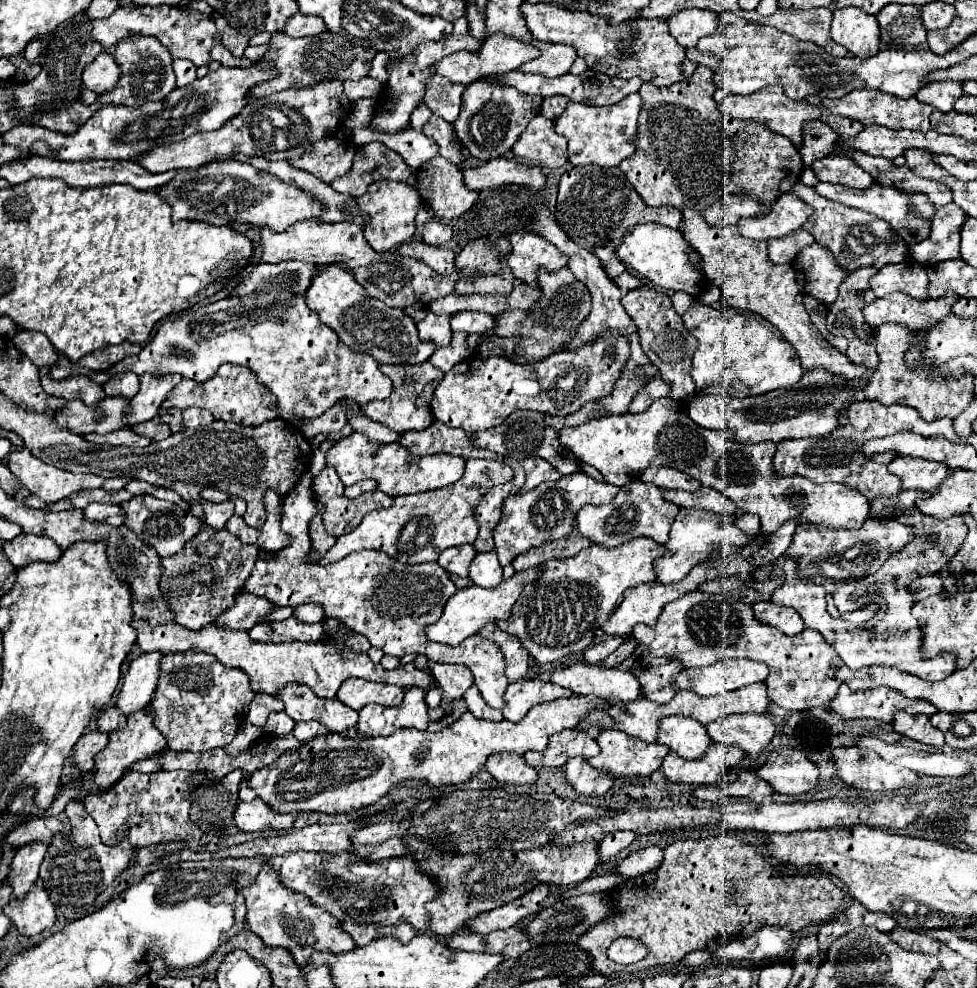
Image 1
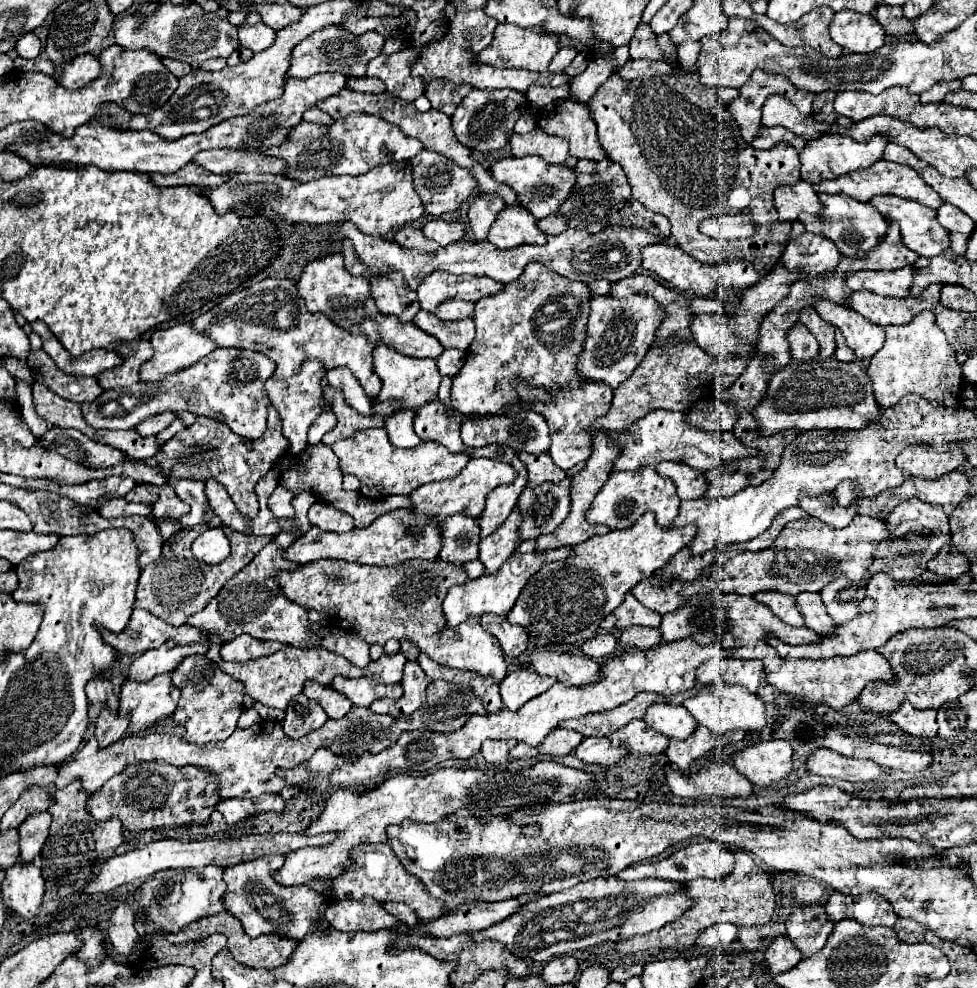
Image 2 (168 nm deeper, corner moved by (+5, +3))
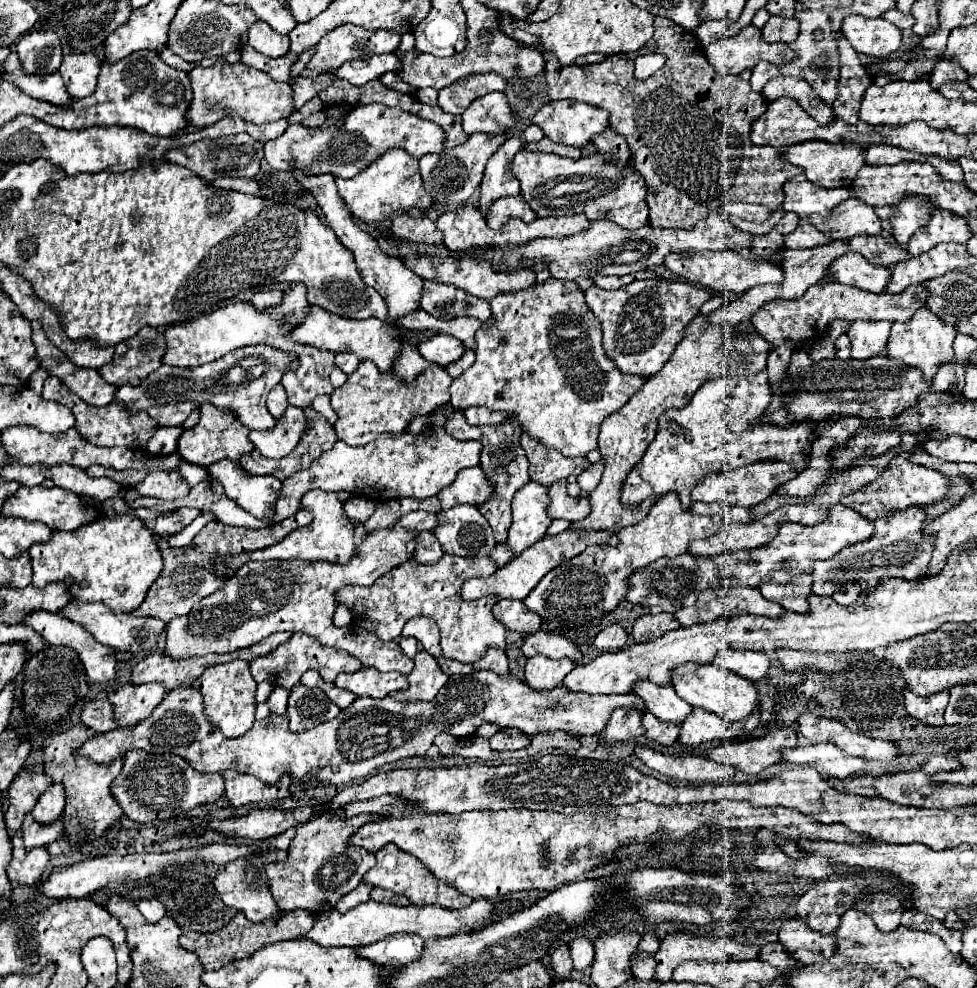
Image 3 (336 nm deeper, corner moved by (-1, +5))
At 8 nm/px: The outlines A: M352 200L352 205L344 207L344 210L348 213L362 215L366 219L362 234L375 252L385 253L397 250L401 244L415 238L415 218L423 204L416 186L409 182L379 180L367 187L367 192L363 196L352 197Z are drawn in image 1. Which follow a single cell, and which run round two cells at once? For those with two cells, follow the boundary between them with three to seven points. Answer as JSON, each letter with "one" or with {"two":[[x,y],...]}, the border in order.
{"A":"one"}

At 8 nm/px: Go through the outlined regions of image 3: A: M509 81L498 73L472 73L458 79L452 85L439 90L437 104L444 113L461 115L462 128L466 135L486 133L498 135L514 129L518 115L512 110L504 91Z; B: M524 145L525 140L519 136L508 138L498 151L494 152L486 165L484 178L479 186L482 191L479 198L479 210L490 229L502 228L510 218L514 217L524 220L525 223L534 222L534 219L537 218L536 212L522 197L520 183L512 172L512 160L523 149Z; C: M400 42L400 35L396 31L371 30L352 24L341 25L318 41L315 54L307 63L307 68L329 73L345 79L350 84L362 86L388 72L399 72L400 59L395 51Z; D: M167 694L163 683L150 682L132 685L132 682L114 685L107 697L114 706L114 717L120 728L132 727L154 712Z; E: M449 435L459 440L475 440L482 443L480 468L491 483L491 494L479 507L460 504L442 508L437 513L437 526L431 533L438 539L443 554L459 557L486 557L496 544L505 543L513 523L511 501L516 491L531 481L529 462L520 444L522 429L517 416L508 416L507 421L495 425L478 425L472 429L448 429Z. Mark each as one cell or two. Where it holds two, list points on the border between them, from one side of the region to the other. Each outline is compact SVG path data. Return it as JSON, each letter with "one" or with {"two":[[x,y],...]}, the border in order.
{"A":{"two":[[503,92],[493,91],[479,96],[461,116]]},"B":{"two":[[520,194],[497,198],[487,208],[485,215]]},"C":{"two":[[394,53],[374,53],[366,58],[351,58],[336,68],[328,69],[325,72]]},"D":"one","E":{"two":[[478,507],[479,512],[486,519],[490,527],[492,538],[497,543]]}}

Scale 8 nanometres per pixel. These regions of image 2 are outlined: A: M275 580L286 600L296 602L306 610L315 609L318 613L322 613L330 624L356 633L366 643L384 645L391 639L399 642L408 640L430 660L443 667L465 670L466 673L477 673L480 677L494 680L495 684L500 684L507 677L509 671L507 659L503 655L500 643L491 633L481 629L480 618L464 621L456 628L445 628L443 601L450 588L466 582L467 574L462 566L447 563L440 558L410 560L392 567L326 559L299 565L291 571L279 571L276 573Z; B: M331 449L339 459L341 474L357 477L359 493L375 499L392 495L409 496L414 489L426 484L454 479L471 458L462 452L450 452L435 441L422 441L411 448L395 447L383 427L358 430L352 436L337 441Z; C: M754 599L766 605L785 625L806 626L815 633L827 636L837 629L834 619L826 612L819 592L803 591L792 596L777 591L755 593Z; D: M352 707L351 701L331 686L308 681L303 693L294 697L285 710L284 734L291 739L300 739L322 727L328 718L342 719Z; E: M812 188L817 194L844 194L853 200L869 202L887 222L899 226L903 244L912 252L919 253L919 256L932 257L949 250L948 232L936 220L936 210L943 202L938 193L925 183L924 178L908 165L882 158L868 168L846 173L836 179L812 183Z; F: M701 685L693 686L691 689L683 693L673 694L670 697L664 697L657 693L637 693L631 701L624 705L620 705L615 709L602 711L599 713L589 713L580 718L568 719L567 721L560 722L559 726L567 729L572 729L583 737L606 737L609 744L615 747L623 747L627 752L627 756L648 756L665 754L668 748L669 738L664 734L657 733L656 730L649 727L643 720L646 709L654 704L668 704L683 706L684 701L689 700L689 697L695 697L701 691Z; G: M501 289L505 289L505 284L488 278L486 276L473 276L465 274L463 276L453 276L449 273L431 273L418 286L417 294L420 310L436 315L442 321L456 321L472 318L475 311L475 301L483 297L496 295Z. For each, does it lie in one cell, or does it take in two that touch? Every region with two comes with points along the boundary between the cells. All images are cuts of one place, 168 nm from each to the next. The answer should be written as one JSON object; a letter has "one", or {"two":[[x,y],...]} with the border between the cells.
{"A":"one","B":"one","C":{"two":[[793,596],[794,606],[803,618],[804,625]]},"D":{"two":[[302,695],[313,700],[329,717]]},"E":{"two":[[869,201],[875,194],[890,193],[918,200],[935,210]]},"F":{"two":[[642,720],[631,720],[621,728],[610,732],[606,737]]},"G":{"two":[[474,303],[467,300],[450,299],[444,301],[433,313]]}}

